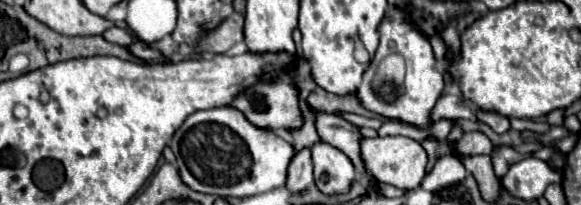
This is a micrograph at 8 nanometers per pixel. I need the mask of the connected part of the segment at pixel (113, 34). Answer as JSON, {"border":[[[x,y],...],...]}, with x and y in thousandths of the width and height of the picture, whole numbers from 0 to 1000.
{"border":[[[189,132],[186,151],[179,151],[179,190],[186,190],[186,210],[200,210],[210,229],[220,229],[231,200],[213,141],[203,141],[203,132]]]}

